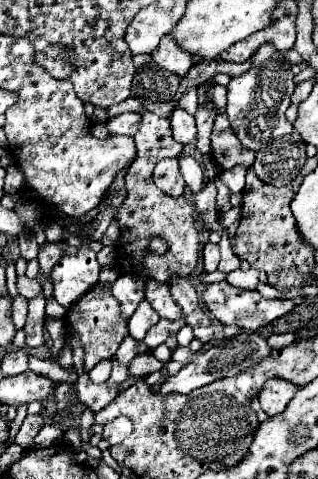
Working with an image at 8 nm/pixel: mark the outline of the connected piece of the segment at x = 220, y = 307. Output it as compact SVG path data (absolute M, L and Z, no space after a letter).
M215 282L215 284L209 284L205 288L203 302L207 304L207 308L209 308L209 312L213 314L215 320L219 320L223 324L231 324L231 326L239 326L243 330L255 332L261 326L267 326L271 320L287 314L295 304L301 302L301 298L293 298L293 300L283 300L283 298L269 300L269 298L263 298L257 290L243 290L243 288L231 286L229 282Z

